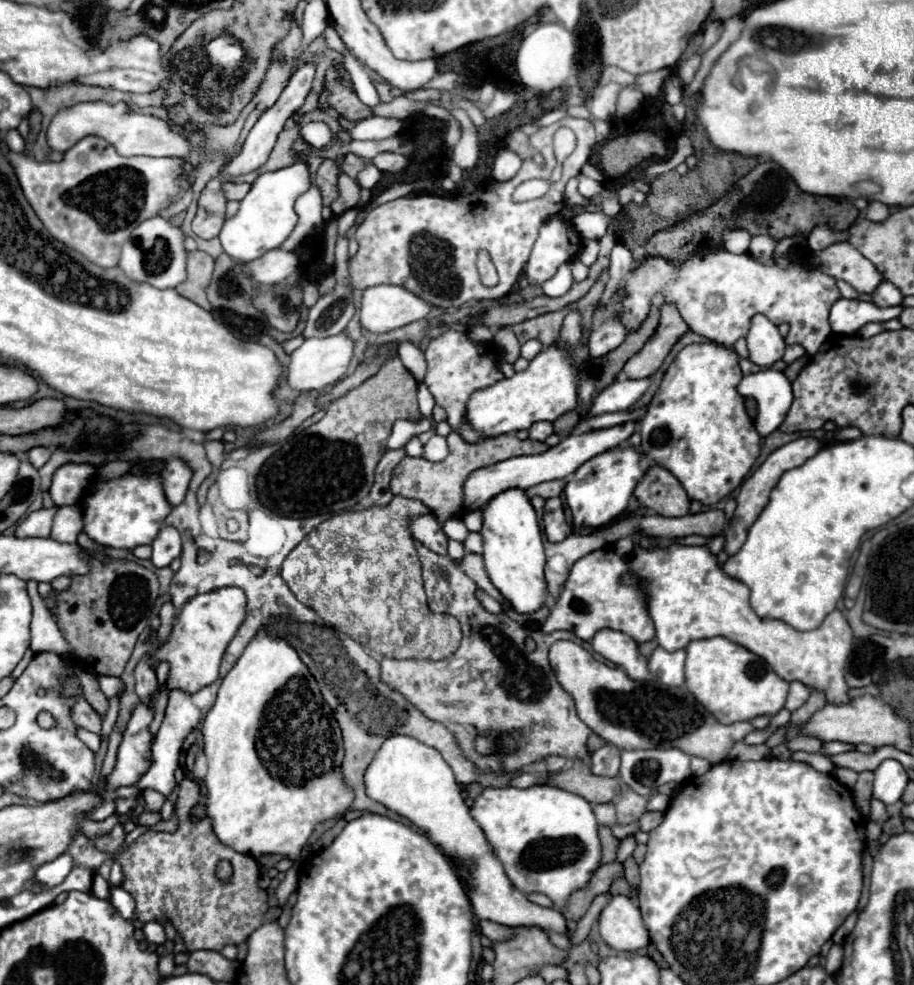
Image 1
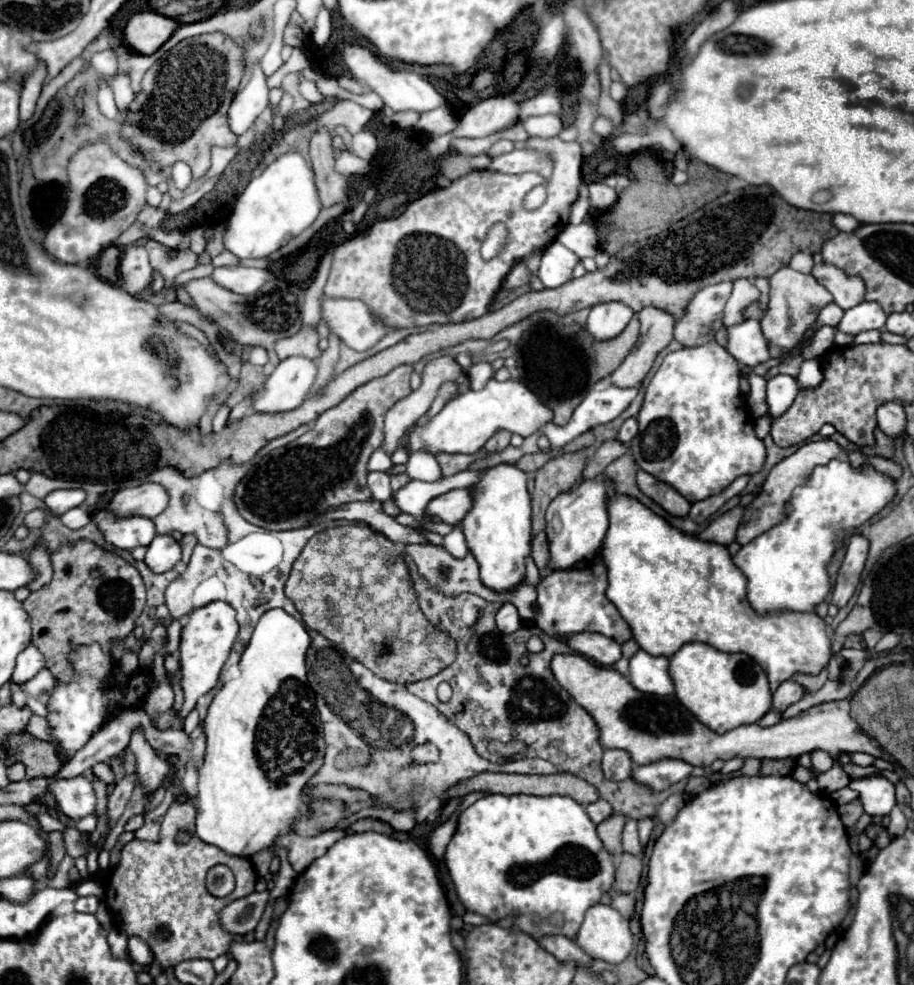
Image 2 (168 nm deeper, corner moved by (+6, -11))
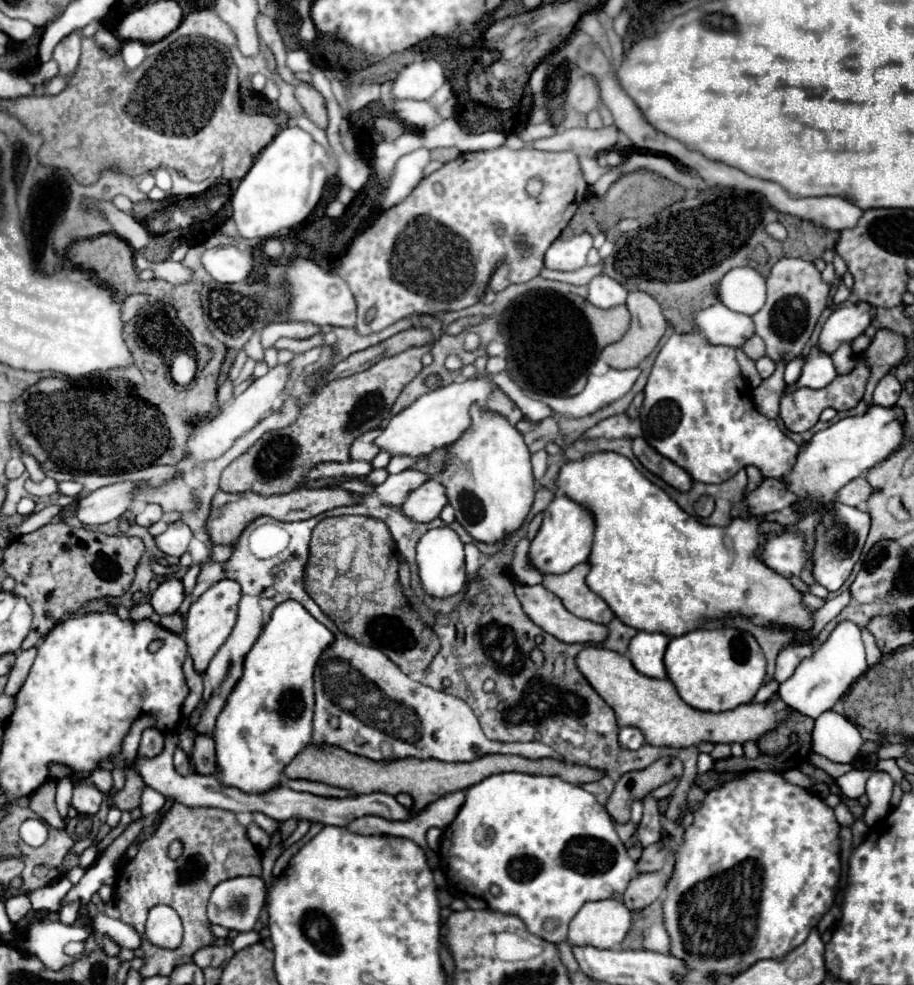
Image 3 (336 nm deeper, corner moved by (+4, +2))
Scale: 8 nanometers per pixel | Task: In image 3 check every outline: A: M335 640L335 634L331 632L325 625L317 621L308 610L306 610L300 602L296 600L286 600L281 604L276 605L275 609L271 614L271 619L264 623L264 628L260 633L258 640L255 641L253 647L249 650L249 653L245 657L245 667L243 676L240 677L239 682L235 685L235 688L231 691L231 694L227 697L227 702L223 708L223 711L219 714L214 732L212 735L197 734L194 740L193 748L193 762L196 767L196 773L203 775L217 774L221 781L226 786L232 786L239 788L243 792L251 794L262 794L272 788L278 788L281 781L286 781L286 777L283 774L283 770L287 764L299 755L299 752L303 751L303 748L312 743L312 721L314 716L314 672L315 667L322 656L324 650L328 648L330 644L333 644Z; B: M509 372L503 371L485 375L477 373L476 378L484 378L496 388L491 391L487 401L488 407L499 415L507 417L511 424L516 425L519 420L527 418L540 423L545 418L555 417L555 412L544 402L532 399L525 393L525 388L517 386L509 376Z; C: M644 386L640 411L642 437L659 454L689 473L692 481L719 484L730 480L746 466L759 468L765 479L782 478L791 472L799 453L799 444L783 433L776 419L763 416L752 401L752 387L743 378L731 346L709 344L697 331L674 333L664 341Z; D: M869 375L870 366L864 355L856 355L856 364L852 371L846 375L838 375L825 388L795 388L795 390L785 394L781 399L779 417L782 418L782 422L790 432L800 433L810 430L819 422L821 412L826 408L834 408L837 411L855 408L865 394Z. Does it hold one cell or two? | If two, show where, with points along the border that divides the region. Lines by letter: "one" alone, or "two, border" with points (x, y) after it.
A: two, border (212, 735), (215, 744), (215, 767), (217, 773)
B: two, border (496, 388), (498, 387), (524, 416)
C: one
D: one

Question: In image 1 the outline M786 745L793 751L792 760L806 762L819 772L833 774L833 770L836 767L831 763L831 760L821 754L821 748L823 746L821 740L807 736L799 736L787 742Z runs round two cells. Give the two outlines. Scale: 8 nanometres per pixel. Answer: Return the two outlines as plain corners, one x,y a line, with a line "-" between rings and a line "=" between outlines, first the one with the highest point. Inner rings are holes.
799,736
786,743
792,751
808,752
808,753
821,753
823,742
817,738
=
793,751
791,759
806,762
815,768
815,770
825,774
833,774
833,770
836,768
835,765
831,763
831,760
827,759
826,756
821,753

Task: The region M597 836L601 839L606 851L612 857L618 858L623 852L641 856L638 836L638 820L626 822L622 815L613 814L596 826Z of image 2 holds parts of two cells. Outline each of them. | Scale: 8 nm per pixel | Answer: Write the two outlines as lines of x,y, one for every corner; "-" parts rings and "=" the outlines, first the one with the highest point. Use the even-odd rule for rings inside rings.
613,814
596,826
597,836
612,857
618,858
624,852
622,833
625,825
626,819
622,815
=
631,820
626,822
622,833
622,848
624,852
630,855
641,856
643,853
640,847
638,836
638,820

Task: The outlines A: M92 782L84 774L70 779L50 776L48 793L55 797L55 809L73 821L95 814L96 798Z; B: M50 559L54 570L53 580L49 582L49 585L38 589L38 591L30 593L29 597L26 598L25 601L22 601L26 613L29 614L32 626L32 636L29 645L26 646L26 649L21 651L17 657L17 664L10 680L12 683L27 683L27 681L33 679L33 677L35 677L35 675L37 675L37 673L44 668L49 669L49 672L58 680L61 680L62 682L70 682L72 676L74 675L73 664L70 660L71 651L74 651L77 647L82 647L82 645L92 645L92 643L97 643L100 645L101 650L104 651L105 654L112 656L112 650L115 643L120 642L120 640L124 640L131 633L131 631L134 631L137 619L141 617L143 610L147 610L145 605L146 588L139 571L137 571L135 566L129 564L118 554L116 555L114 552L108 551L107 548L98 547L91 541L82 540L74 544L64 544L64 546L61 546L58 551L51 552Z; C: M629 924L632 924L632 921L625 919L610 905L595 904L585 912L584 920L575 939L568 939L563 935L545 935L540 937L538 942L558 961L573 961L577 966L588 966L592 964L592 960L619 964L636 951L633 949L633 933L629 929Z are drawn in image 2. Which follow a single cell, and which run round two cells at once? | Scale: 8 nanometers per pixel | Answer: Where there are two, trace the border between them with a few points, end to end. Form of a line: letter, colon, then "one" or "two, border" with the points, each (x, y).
A: one
B: two, border (32, 641), (44, 657), (46, 667)
C: two, border (575, 939), (583, 949), (592, 959)

